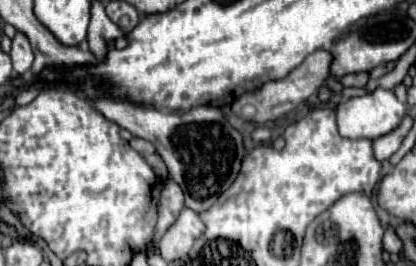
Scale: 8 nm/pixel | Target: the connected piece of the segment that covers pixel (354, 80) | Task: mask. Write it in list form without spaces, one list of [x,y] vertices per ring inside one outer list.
[[[360,72],[360,74],[352,74],[352,76],[346,76],[346,78],[340,78],[340,82],[344,86],[358,86],[358,88],[366,86],[368,80],[370,80],[370,74],[368,72]]]

